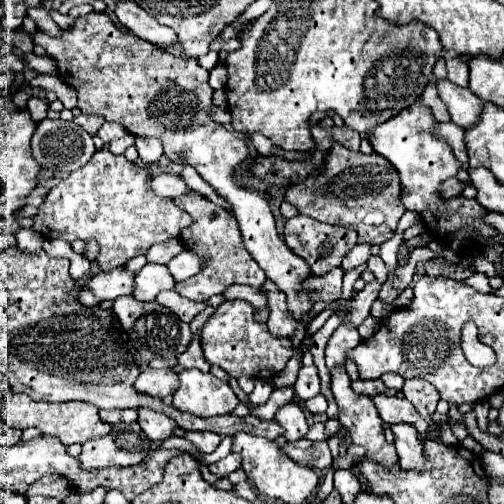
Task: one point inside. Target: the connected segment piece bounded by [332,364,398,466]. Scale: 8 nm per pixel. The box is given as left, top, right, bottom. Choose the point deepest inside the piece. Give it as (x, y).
(356, 412)

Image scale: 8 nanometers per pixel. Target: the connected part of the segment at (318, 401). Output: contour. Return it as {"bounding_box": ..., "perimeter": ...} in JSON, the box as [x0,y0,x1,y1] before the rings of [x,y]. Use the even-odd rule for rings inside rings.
{"bounding_box":[304,394,326,414],"perimeter":[[[318,394],[318,396],[310,398],[310,400],[306,400],[304,406],[306,406],[306,410],[312,412],[312,414],[322,414],[322,412],[326,412],[326,398],[324,398],[322,394]]]}

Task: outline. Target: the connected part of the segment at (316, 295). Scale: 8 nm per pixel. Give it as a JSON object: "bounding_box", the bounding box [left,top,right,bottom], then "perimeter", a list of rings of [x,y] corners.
{"bounding_box":[306,268,342,302],"perimeter":[[[336,268],[326,276],[310,276],[306,284],[310,284],[312,302],[336,302],[342,294],[342,270]]]}

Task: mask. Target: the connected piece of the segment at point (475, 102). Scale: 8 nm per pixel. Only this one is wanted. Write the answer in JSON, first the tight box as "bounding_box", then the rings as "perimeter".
{"bounding_box":[438,80,484,128],"perimeter":[[[438,80],[438,94],[446,104],[454,124],[462,128],[470,128],[478,122],[478,116],[482,114],[484,104],[468,88],[458,88],[448,80]]]}

